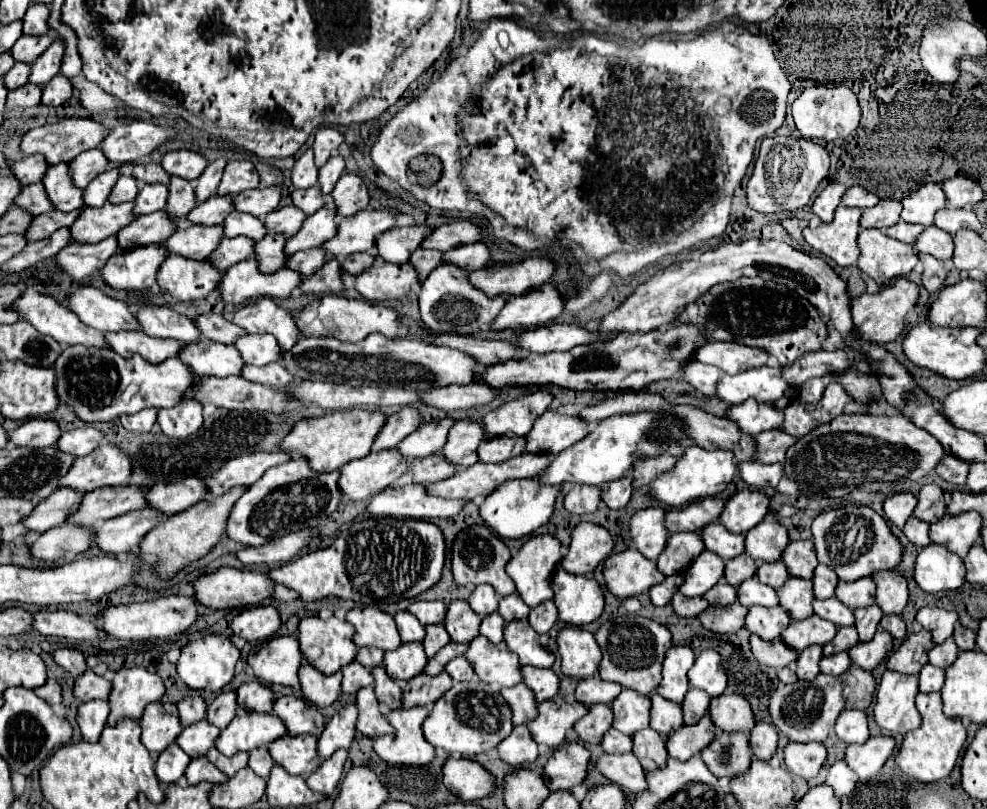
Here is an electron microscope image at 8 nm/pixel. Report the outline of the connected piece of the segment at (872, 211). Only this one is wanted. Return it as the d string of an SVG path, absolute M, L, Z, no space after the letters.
M879 200L877 206L863 210L861 228L889 228L899 222L901 202L897 200Z

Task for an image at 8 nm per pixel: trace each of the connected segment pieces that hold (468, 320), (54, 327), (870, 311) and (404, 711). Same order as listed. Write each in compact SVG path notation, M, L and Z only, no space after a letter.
M453 264L437 266L425 278L419 292L421 320L429 330L439 334L477 334L481 328L493 322L493 318L501 312L505 302L507 302L507 296L489 298L487 294L481 294L481 290L477 290L469 282L469 274Z
M27 286L21 298L13 302L13 310L19 310L21 318L31 322L41 334L55 338L59 344L83 344L105 346L99 330L85 326L69 308L55 298L39 294L33 286Z
M897 278L893 286L887 286L877 294L867 294L865 292L859 298L853 298L851 312L853 312L853 324L855 324L857 334L861 338L877 342L877 344L897 340L907 328L905 318L915 308L917 298L919 298L919 286L909 278Z
M397 708L387 712L387 720L389 724L395 728L393 734L383 734L379 738L375 738L373 748L379 754L381 760L385 760L387 764L413 764L413 766L423 766L429 764L433 760L433 746L425 740L423 732L421 732L421 724L427 718L429 710L427 708Z

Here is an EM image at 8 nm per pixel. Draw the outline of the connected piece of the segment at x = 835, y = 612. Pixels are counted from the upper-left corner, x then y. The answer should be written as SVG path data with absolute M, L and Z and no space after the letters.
M827 598L827 600L815 600L813 602L815 614L837 624L837 626L853 626L853 610L841 604L837 598Z

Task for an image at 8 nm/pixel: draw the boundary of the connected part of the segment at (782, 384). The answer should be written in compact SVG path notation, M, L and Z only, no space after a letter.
M763 366L737 376L723 374L717 384L717 396L731 404L745 402L747 398L755 398L757 402L777 402L777 398L783 398L789 388L791 386L781 374L781 366Z

